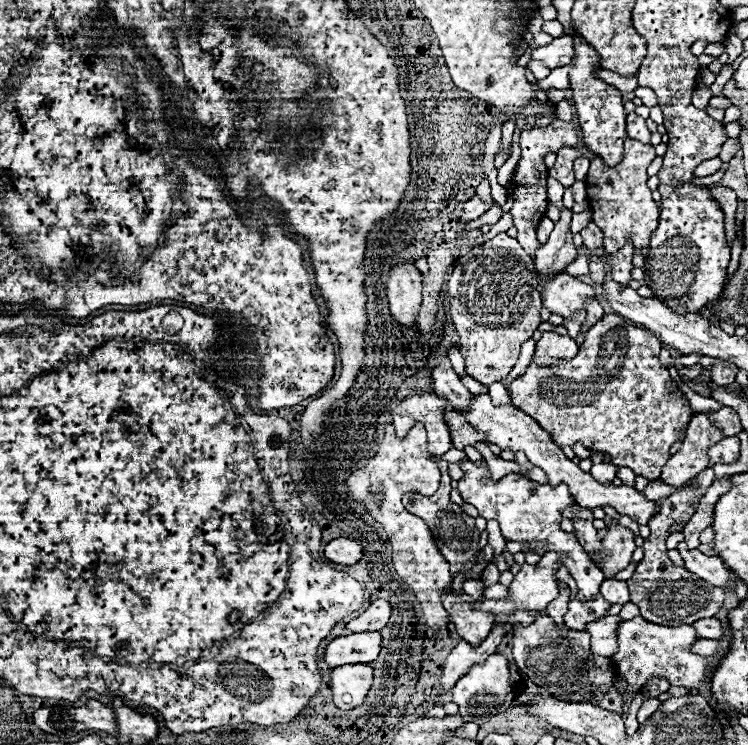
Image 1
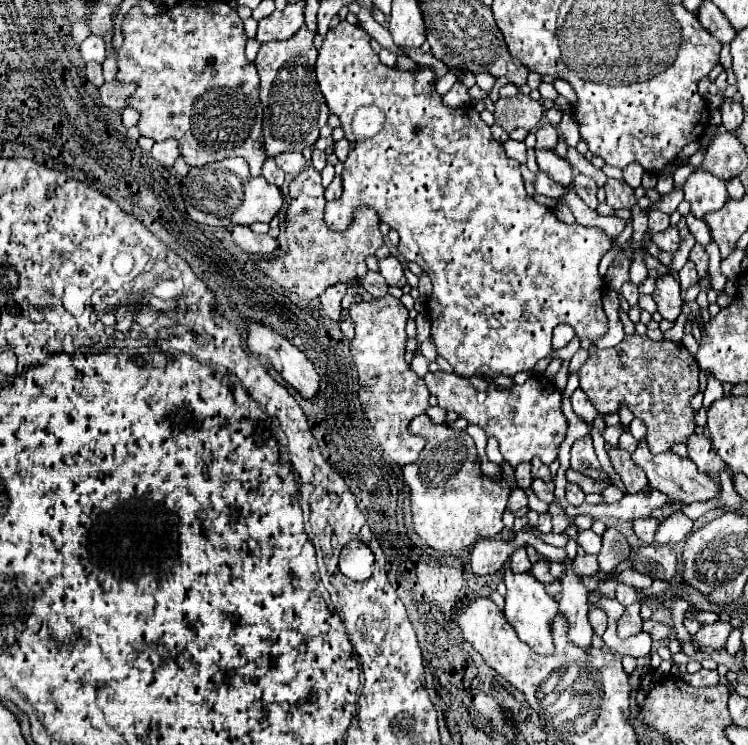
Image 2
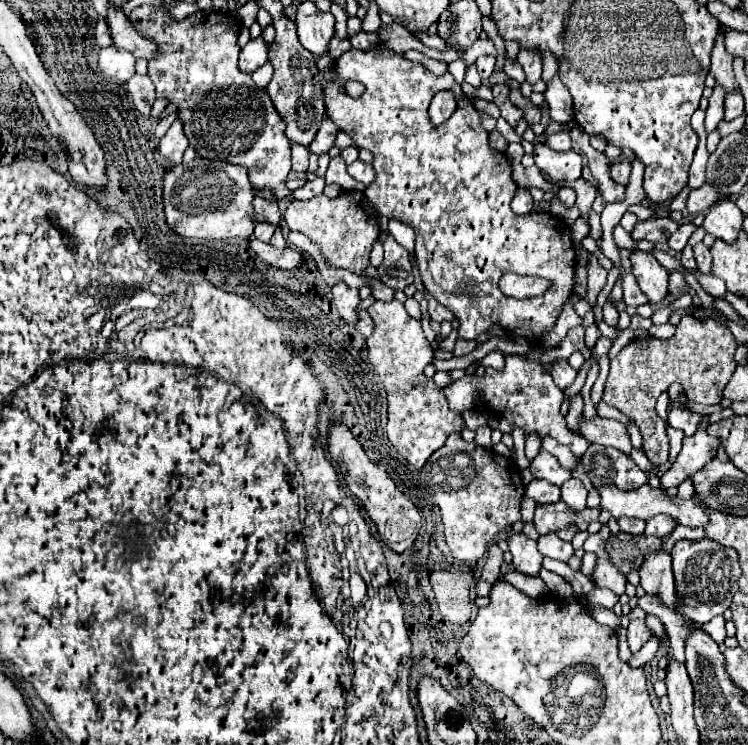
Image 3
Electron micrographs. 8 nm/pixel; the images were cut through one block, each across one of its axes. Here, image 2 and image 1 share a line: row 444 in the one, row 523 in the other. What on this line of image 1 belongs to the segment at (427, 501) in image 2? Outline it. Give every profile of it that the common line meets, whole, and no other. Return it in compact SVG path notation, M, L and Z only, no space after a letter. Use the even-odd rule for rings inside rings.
M439 460L437 464L441 471L441 482L438 492L432 494L432 496L423 496L408 492L403 495L402 503L406 506L408 512L412 512L414 516L422 518L428 524L428 528L432 528L432 536L436 536L436 546L440 548L440 554L444 556L444 560L450 564L452 576L456 576L458 572L464 572L466 580L470 580L470 570L476 566L478 554L480 554L480 548L478 548L480 532L474 526L474 518L470 518L468 514L464 514L462 508L450 500L450 490L452 490L452 487L448 471L449 463ZM466 530L468 530L468 534L466 534ZM470 530L476 530L476 532L470 534Z

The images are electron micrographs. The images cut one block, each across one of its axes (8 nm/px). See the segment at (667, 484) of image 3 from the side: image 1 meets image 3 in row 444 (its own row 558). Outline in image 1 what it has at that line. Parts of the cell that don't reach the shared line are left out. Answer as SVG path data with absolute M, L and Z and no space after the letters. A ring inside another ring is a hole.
M684 542L678 544L678 552L684 558L686 570L698 574L702 580L706 580L706 582L710 582L714 586L722 586L722 588L728 586L732 572L728 572L724 568L724 564L722 564L722 560L718 556L706 556L698 548L690 550Z

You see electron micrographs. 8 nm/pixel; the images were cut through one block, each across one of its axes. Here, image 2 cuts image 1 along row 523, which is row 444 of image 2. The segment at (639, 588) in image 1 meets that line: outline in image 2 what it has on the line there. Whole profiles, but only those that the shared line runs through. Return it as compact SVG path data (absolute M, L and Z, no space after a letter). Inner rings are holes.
M638 334L626 336L618 346L608 348L608 350L598 350L596 356L590 356L584 366L578 370L580 376L580 388L588 394L590 402L596 406L600 414L616 412L618 406L624 402L634 416L638 416L644 426L646 426L646 440L648 446L654 454L668 452L672 450L674 444L686 444L688 436L694 434L696 430L696 420L694 420L694 410L690 406L690 400L694 394L698 394L698 364L696 358L682 346L682 342L670 342L670 340L660 340L654 342L650 338L640 338Z

